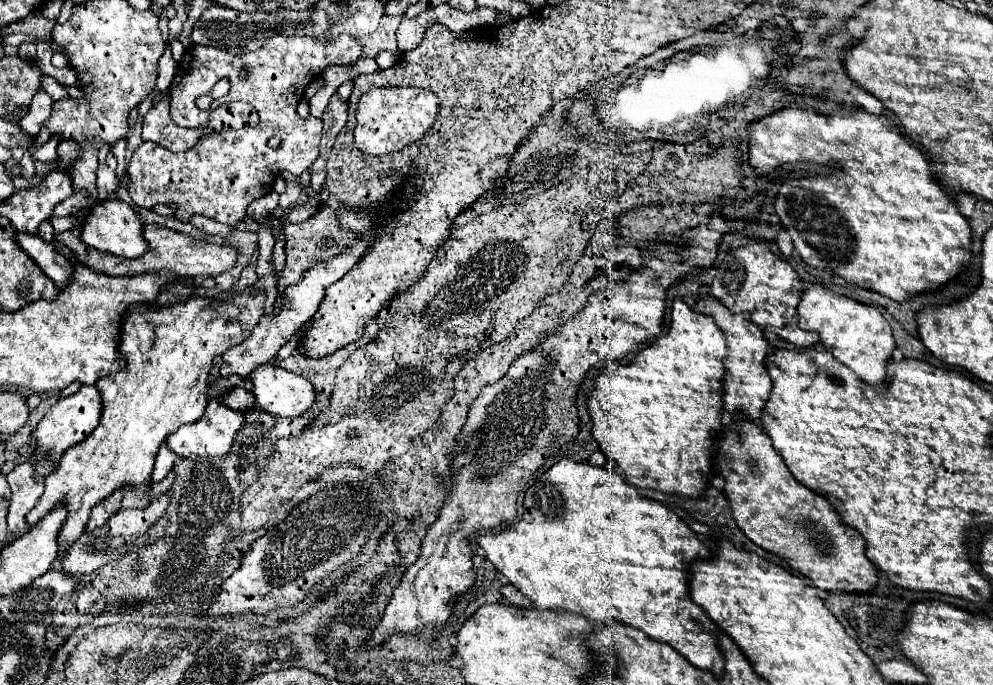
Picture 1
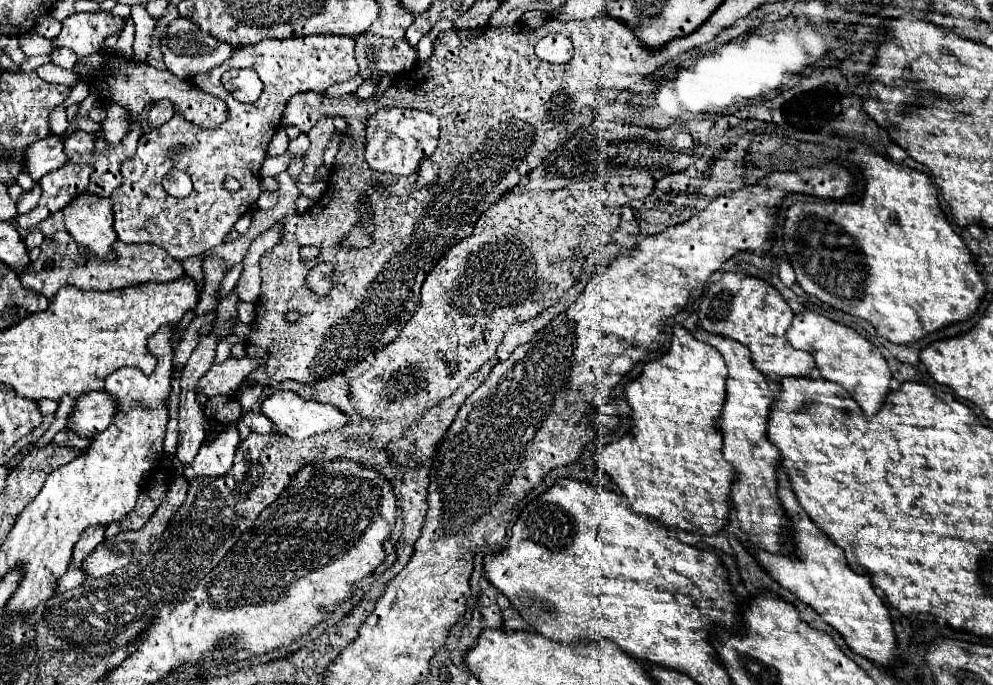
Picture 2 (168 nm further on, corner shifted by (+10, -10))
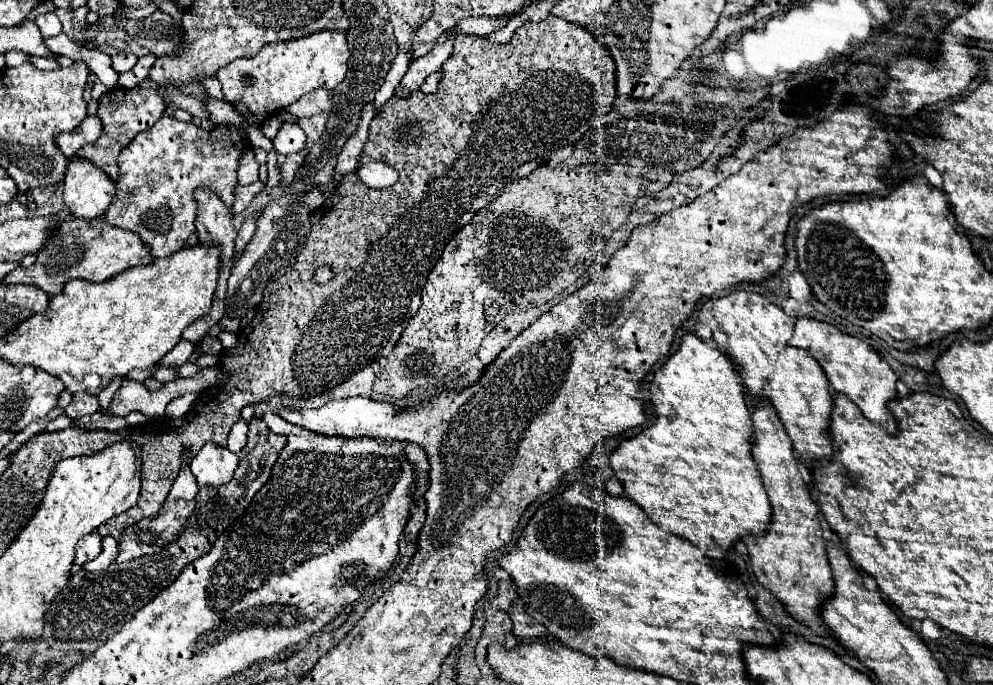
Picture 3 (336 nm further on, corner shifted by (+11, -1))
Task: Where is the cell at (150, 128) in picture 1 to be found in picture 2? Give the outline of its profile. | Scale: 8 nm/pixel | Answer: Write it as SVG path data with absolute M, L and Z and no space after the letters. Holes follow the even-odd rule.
M160 99L158 102L154 102L154 108L148 114L150 128L160 128L162 124L170 120L174 112L173 105L169 100Z

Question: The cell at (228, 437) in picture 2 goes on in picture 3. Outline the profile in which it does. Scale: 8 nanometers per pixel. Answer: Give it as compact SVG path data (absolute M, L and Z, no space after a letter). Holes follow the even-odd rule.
M209 441L193 457L191 471L197 477L199 485L223 485L231 481L237 463L239 457L235 453L231 453L227 447L219 447Z

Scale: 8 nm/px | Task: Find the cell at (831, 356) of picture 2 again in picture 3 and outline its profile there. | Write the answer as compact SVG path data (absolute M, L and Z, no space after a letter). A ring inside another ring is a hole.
M813 317L795 319L795 333L789 343L793 347L805 349L811 357L815 357L817 363L823 367L831 389L849 395L849 399L863 411L863 415L869 421L885 425L889 433L897 431L897 423L891 417L891 413L887 411L887 401L897 395L897 391L895 391L897 375L893 373L889 363L877 351L873 351L873 347L869 343L865 343L859 337L839 331L831 323L823 323Z

